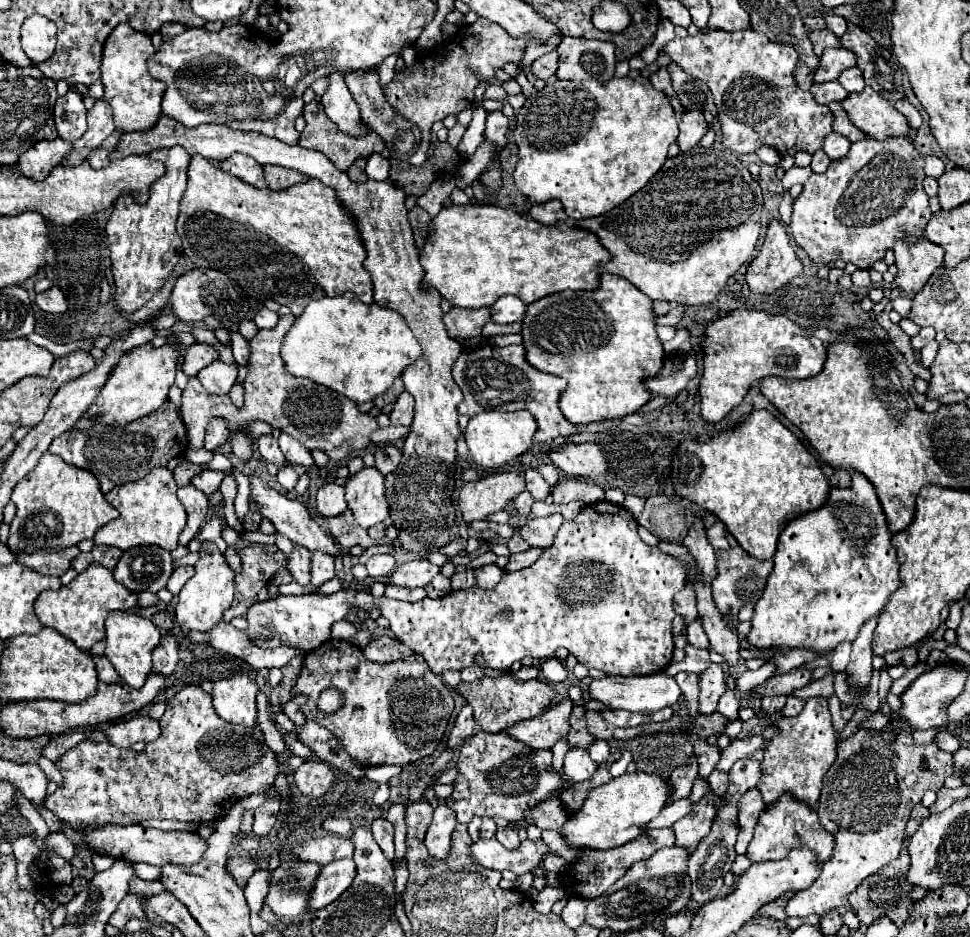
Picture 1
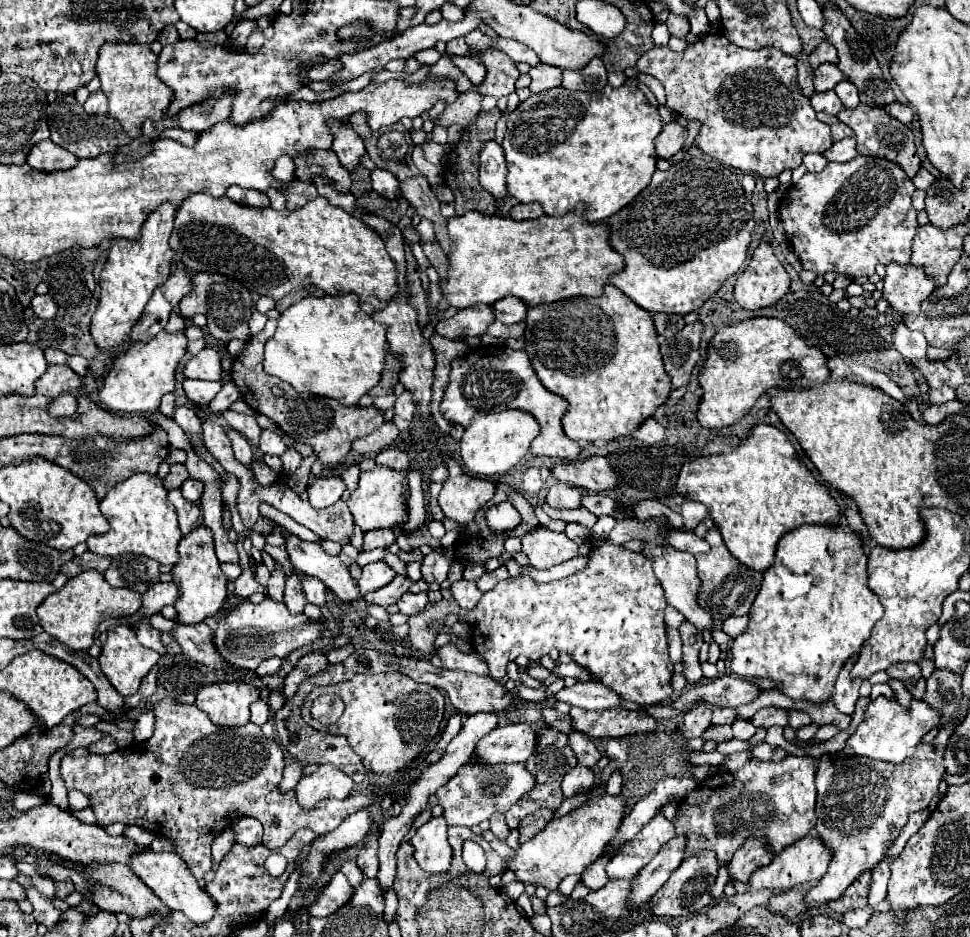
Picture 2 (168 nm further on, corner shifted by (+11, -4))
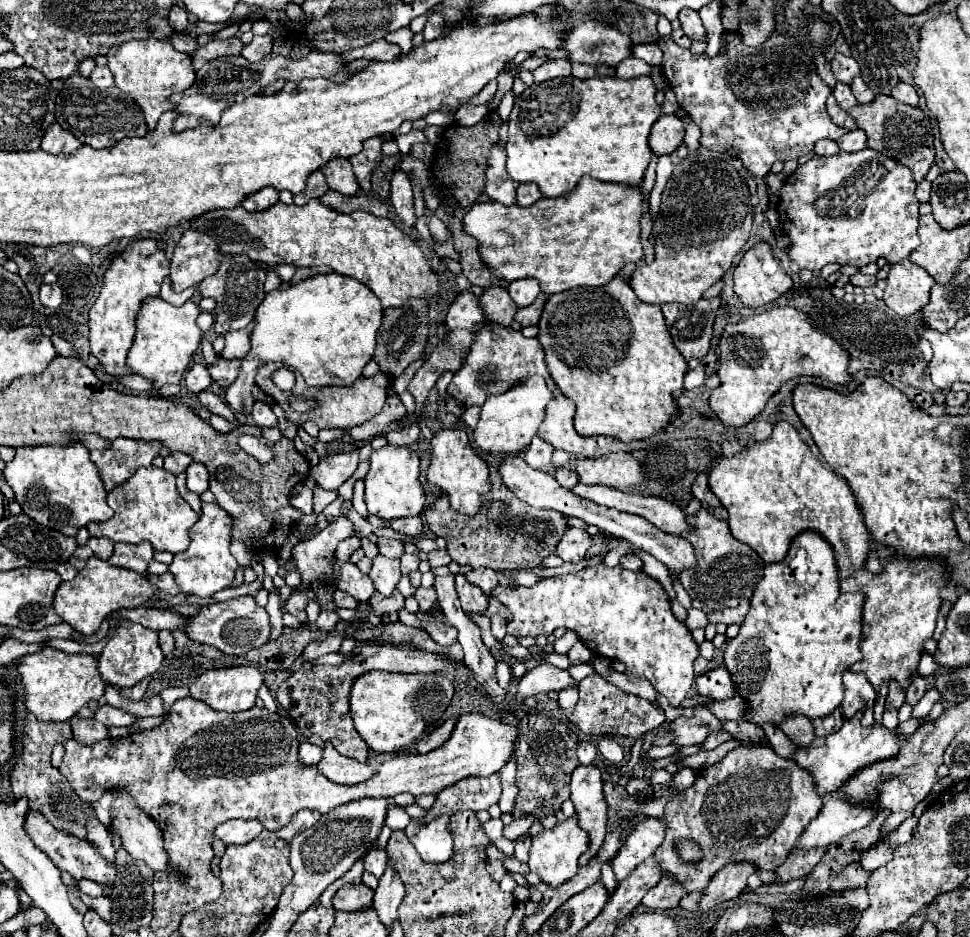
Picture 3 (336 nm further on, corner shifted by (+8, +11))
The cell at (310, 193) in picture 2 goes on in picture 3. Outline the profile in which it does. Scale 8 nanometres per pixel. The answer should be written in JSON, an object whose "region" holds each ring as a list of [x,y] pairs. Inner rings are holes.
{"region":[[[313,172],[309,178],[307,178],[307,184],[305,184],[305,190],[295,194],[293,196],[293,202],[297,206],[303,206],[307,204],[311,198],[321,198],[323,194],[327,192],[327,182],[325,182],[325,176],[321,172]]]}

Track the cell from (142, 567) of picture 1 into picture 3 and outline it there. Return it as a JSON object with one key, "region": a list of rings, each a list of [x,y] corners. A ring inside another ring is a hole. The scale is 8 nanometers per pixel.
{"region":[[[147,542],[115,544],[115,552],[109,558],[109,562],[119,568],[129,568],[139,574],[147,574],[147,566],[153,560],[153,554],[155,554],[155,550]]]}

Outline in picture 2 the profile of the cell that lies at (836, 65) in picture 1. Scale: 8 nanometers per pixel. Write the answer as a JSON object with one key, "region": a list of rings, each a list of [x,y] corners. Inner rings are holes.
{"region":[[[824,63],[820,65],[820,69],[814,71],[816,91],[832,91],[842,79],[844,79],[844,73],[838,69],[838,65],[832,65],[832,63]]]}

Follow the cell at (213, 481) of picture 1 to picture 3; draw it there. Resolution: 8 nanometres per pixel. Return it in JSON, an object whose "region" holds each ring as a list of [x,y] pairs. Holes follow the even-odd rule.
{"region":[[[191,462],[187,468],[187,488],[195,494],[201,494],[205,490],[209,490],[209,472],[203,464],[199,462]]]}

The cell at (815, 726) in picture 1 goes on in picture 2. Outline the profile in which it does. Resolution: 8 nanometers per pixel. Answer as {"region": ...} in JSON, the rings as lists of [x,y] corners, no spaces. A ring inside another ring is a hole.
{"region":[[[790,755],[782,763],[748,759],[742,769],[732,773],[732,781],[728,781],[728,773],[716,773],[704,779],[688,797],[684,797],[678,805],[678,813],[672,819],[676,827],[676,835],[686,839],[686,857],[698,855],[702,851],[714,851],[718,859],[718,867],[726,865],[736,849],[744,845],[746,837],[764,837],[770,853],[780,853],[784,847],[800,841],[808,835],[808,831],[816,825],[816,761],[812,757],[794,757]]]}

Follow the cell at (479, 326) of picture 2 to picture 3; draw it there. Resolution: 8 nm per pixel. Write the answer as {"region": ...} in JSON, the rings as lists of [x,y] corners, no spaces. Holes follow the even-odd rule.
{"region":[[[503,286],[485,288],[479,298],[479,304],[489,322],[497,322],[503,326],[509,326],[513,322],[513,314],[515,314],[517,306],[511,302],[511,298]]]}

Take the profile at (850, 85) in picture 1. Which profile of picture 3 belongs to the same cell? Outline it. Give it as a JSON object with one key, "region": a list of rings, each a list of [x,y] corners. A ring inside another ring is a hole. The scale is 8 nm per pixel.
{"region":[[[859,76],[851,82],[851,92],[853,92],[853,96],[857,98],[859,104],[867,104],[867,102],[871,102],[875,98],[875,94],[869,90],[869,86]]]}

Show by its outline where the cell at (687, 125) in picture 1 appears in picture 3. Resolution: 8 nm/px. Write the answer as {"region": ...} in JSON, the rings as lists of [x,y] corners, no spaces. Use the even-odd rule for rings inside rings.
{"region":[[[665,114],[653,124],[649,146],[657,154],[671,154],[679,148],[679,144],[683,142],[683,136],[685,136],[685,128],[679,116]]]}

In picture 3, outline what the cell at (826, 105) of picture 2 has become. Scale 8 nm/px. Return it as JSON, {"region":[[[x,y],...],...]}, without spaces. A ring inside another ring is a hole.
{"region":[[[835,84],[833,96],[835,96],[837,104],[839,104],[843,110],[847,110],[847,108],[851,108],[851,106],[857,104],[857,100],[855,100],[855,96],[851,94],[851,90],[849,90],[847,84]]]}

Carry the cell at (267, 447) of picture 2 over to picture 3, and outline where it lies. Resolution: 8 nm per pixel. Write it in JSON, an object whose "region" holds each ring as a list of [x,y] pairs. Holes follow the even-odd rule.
{"region":[[[255,402],[251,414],[253,414],[255,426],[259,426],[259,428],[273,428],[273,426],[277,426],[277,416],[273,414],[273,410],[271,410],[271,406],[267,402]]]}

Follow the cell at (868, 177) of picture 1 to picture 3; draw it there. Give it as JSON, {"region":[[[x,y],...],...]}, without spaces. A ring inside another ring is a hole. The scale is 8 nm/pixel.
{"region":[[[865,148],[855,154],[839,152],[833,156],[813,156],[809,162],[797,166],[797,170],[787,178],[779,200],[781,228],[791,238],[789,258],[801,268],[821,270],[829,262],[865,266],[869,262],[877,262],[879,256],[885,256],[889,264],[895,264],[905,260],[911,250],[919,246],[919,202],[915,198],[913,174],[907,166],[875,152],[873,148]]]}

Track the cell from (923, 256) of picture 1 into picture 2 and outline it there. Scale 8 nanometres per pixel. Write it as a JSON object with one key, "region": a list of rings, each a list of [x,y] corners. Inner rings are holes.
{"region":[[[890,263],[886,267],[886,277],[884,277],[884,299],[890,303],[892,309],[904,313],[904,315],[918,315],[920,313],[920,303],[932,295],[934,285],[932,279],[920,271],[920,267],[912,265],[896,265]]]}

